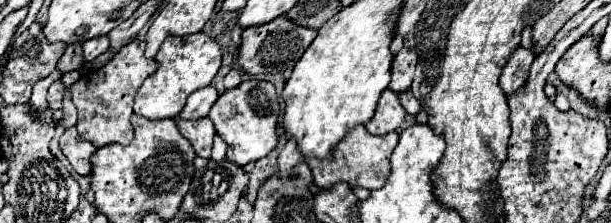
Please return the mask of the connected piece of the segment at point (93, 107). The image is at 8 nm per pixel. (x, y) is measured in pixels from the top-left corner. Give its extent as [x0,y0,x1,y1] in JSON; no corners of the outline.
[71,39,157,147]

